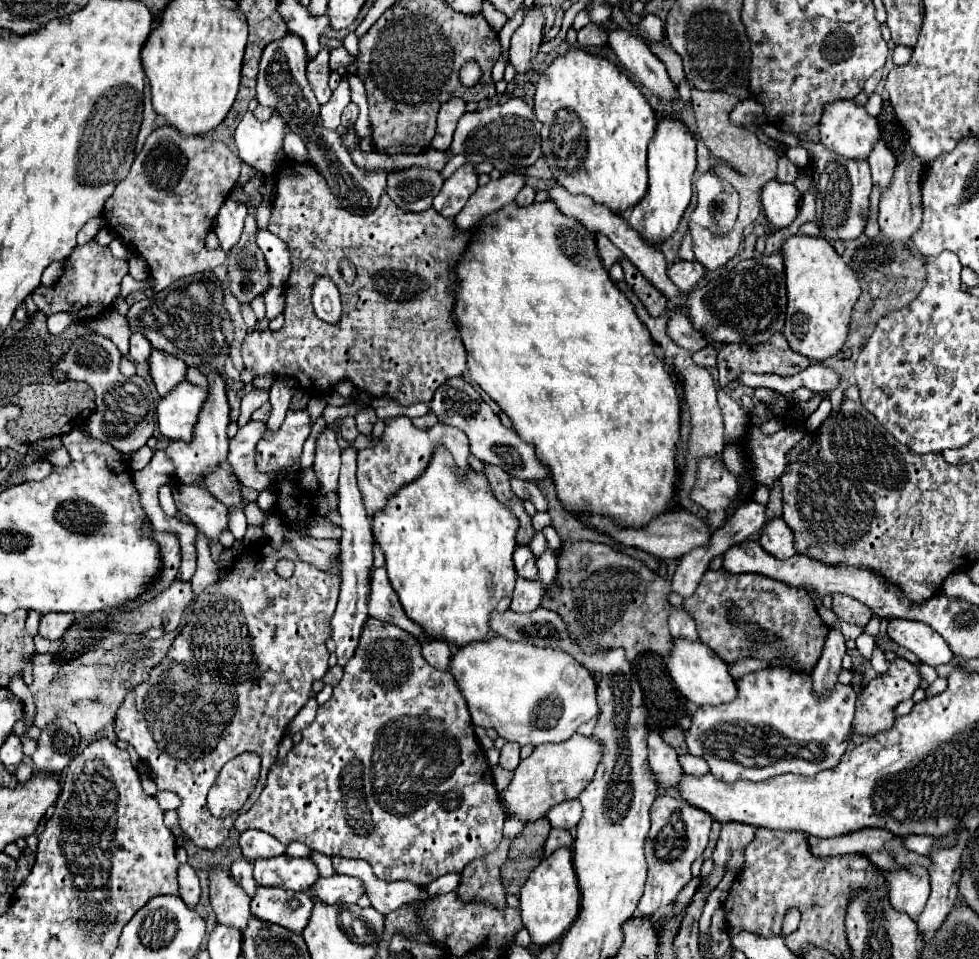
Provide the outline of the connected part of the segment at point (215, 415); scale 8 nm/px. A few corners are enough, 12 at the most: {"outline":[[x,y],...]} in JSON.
{"outline":[[206,370],[208,398],[190,442],[166,454],[178,484],[200,484],[228,454],[226,382]]}

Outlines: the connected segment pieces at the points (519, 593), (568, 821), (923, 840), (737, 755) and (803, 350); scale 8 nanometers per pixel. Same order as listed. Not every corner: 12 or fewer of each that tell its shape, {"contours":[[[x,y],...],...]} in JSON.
{"contours":[[[518,578],[510,610],[532,612],[540,606],[544,586]],[[578,800],[552,806],[546,818],[554,828],[574,828],[580,822]],[[904,836],[902,844],[916,854],[932,850],[932,838]],[[770,666],[700,706],[688,752],[722,780],[816,776],[856,692]],[[830,242],[782,246],[784,336],[810,360],[844,348],[862,292]]]}

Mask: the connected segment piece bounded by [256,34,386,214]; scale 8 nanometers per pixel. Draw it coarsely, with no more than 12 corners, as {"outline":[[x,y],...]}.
{"outline":[[286,34],[260,60],[256,98],[304,140],[348,212],[376,208],[384,170],[354,166],[322,126],[304,42]]}

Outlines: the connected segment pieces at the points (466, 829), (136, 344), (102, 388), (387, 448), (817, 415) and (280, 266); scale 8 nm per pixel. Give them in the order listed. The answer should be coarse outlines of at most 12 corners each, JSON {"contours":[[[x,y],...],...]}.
{"contours":[[[370,618],[234,830],[426,886],[506,816],[452,674]],[[140,332],[130,336],[130,360],[146,362],[152,344]],[[80,336],[52,370],[96,392],[84,424],[132,456],[152,436],[156,402],[120,350]],[[408,416],[386,420],[380,442],[358,450],[358,488],[374,516],[412,482],[436,446],[470,468],[468,438]],[[828,398],[806,419],[806,428],[814,432],[830,415],[832,404]],[[266,228],[256,242],[268,262],[270,286],[290,276],[288,246]]]}

